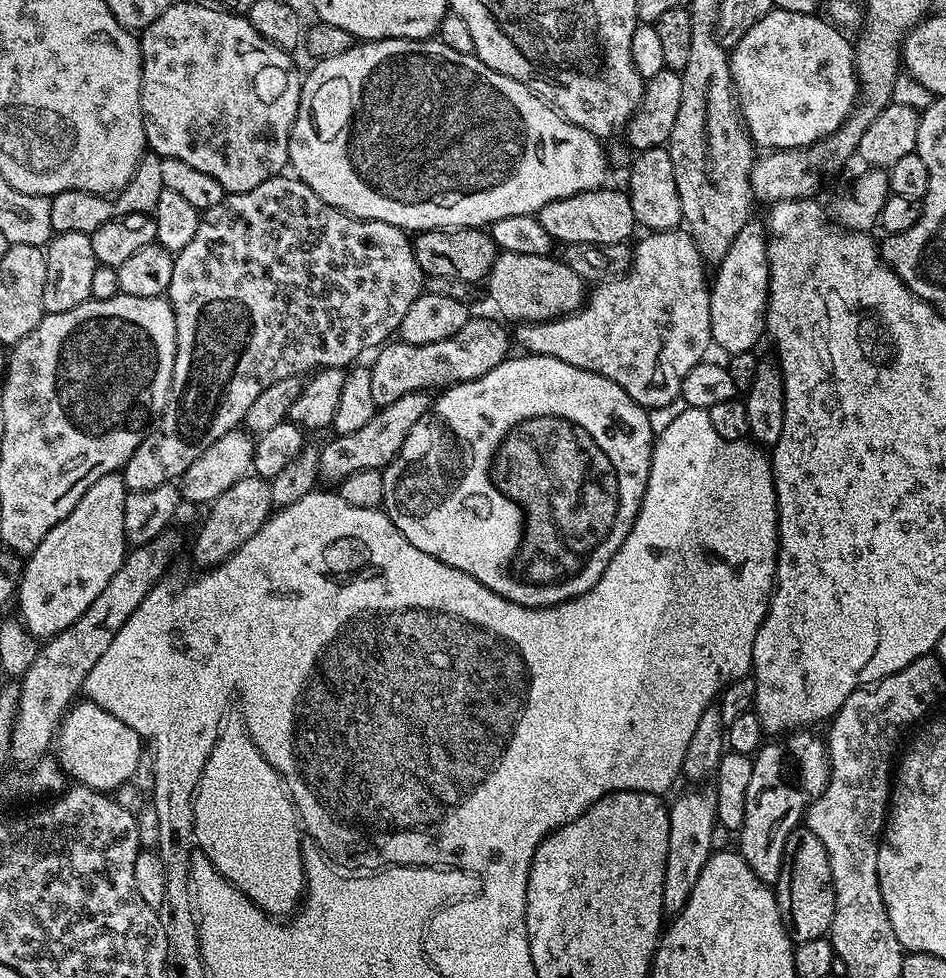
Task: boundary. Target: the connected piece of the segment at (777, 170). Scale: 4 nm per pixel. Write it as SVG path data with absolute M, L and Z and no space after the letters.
M856 64L857 80L864 76L864 80L858 84L858 101L852 110L851 116L844 121L844 125L837 132L831 132L825 140L819 140L816 144L810 144L807 148L782 148L769 151L761 155L756 163L752 165L750 182L752 183L752 194L757 201L765 200L765 205L771 206L780 200L798 200L812 198L820 188L820 179L826 172L836 172L848 159L853 159L857 152L853 150L852 144L857 147L862 142L862 134L866 134L870 126L868 120L872 122L879 120L887 100L893 103L894 96L888 93L888 88L894 92L898 88L896 75L901 75L902 64Z

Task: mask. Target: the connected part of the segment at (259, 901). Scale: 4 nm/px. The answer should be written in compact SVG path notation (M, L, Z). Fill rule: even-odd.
M229 719L227 723L220 729L219 736L216 737L216 745L212 748L210 758L204 763L204 769L200 775L200 780L196 784L196 794L192 798L192 821L194 822L194 844L199 851L217 868L231 884L243 892L244 895L252 901L256 907L264 912L269 918L288 918L293 915L301 907L302 897L306 891L306 881L304 878L304 849L302 847L302 839L300 840L300 824L296 821L298 809L292 802L288 789L284 786L284 780L276 773L274 766L270 766L270 762L266 762L262 758L256 760L243 760L240 752L236 749L236 744L249 743L247 727L239 719Z

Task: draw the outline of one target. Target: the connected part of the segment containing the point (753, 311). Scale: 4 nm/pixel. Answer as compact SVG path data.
M749 222L734 238L710 280L710 330L712 344L725 354L751 352L766 332L768 311L768 243L763 223Z

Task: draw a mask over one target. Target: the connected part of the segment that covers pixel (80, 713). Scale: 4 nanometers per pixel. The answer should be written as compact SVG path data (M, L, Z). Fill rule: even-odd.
M84 698L73 703L64 713L54 740L54 756L56 752L58 767L69 781L81 788L112 794L115 788L122 787L131 776L137 775L142 763L140 747L142 741L139 734L126 726L126 722L110 714L100 704Z

